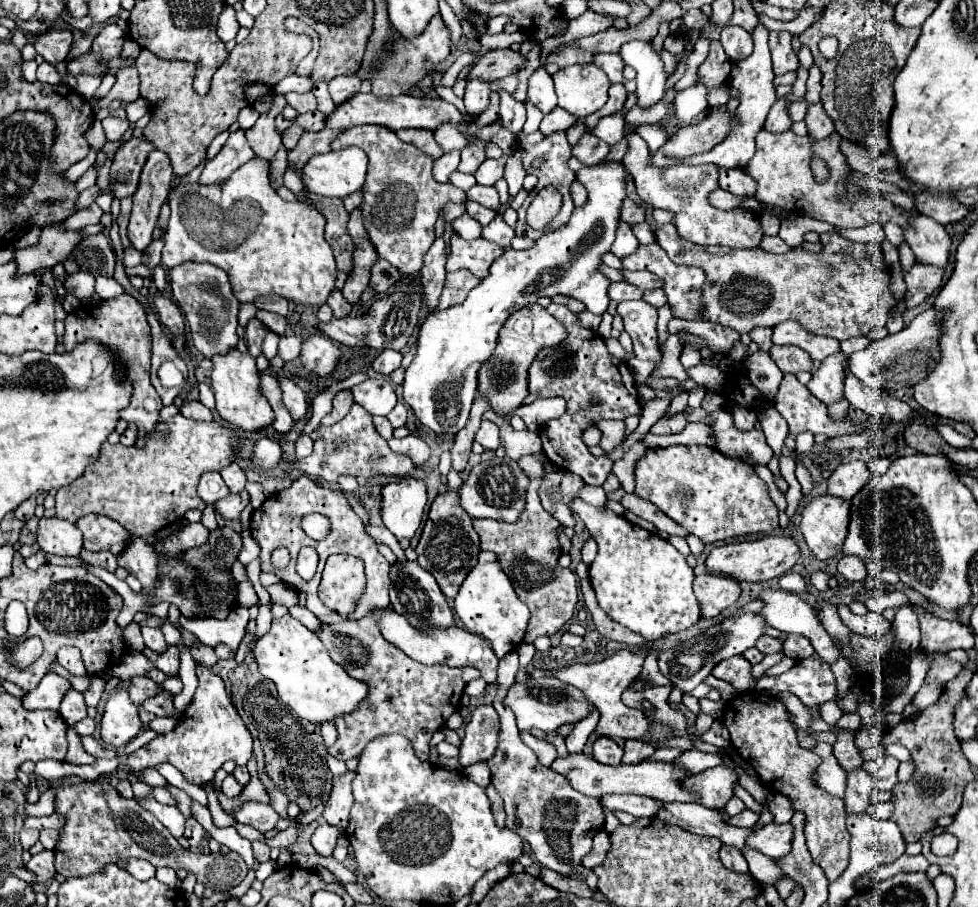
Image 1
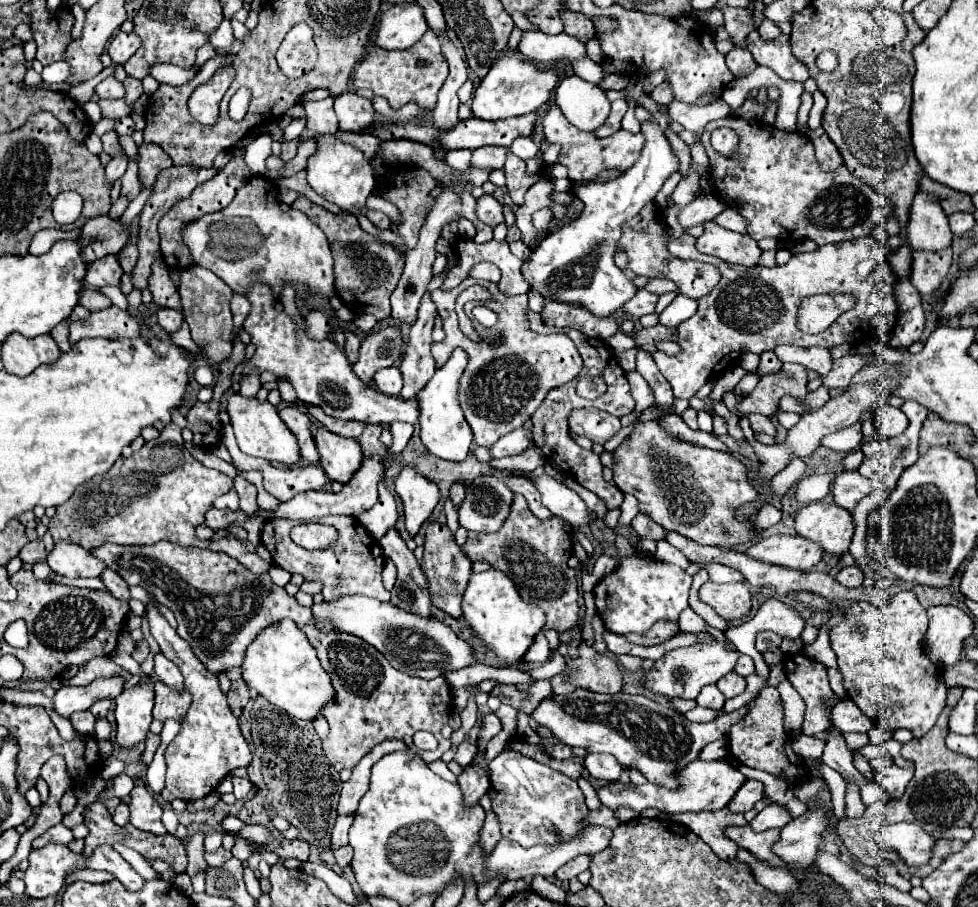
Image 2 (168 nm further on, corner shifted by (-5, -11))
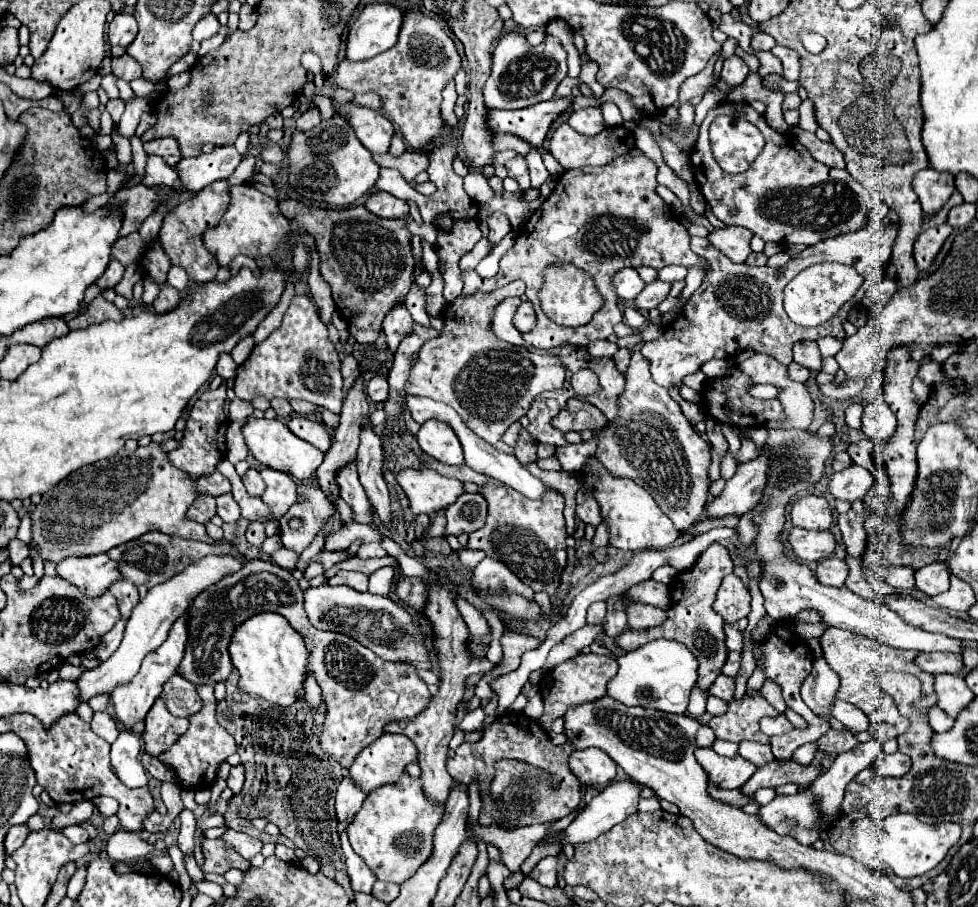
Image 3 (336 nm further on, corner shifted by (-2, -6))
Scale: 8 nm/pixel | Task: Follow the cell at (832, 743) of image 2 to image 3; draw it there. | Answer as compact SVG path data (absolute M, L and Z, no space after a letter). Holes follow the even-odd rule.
M821 657L813 659L813 673L801 685L801 697L813 713L823 719L831 717L831 705L835 701L835 691L839 689L839 677L833 673L829 663Z

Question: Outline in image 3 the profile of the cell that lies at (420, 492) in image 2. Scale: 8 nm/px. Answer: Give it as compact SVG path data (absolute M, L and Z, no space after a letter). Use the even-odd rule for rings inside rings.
M407 469L397 475L399 485L409 497L409 507L415 515L437 513L453 505L459 495L465 493L463 483L457 479L447 479L431 469Z

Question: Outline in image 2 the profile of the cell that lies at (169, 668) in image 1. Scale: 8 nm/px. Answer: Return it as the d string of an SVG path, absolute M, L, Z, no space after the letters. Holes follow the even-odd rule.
M156 678L156 686L154 686L154 694L156 694L156 704L154 704L154 718L158 720L168 720L168 718L178 718L182 720L184 714L190 708L190 700L192 696L188 694L188 688L184 686L184 690L172 690L170 686L164 686L164 682L160 682Z

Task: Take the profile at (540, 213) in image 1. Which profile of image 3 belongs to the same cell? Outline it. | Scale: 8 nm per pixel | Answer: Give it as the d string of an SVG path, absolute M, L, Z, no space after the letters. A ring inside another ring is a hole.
M621 155L615 161L611 161L609 165L603 167L581 167L581 169L573 169L563 173L557 179L555 189L551 191L551 195L547 199L543 199L543 203L539 205L539 209L529 217L529 221L525 223L525 227L521 229L521 233L515 239L515 245L503 255L501 259L501 269L495 277L488 279L481 278L476 271L469 271L462 276L464 283L463 293L461 295L475 295L475 293L489 293L495 291L497 287L505 287L507 279L523 279L527 283L527 297L533 303L535 315L537 315L537 323L529 333L523 333L523 339L527 345L535 347L535 349L543 349L543 351L551 351L553 347L561 347L561 345L587 345L591 341L597 339L607 339L613 333L613 327L617 323L621 323L623 315L617 307L617 295L611 279L613 273L625 269L625 267L655 267L661 269L665 265L683 265L683 267L691 267L697 263L705 263L699 255L695 255L689 247L689 233L687 229L681 225L681 221L677 219L677 215L673 213L673 209L657 195L657 165L653 159L641 155ZM637 229L645 229L645 233L639 237L637 241ZM633 241L637 243L633 249ZM553 261L567 261L567 263L575 263L577 267L585 269L589 275L593 275L601 295L605 297L605 303L601 313L595 313L593 321L583 325L583 327L551 327L551 319L543 313L539 299L537 299L537 291L543 285L543 271L545 265L553 263Z

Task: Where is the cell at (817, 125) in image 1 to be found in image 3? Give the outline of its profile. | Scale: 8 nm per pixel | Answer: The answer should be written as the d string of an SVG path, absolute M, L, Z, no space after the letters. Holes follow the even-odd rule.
M799 127L793 129L793 133L797 135L797 141L801 145L805 145L809 149L809 153L823 165L829 165L829 167L837 167L837 169L845 169L845 159L843 159L843 153L833 145L833 143L823 143L815 137L815 133L807 133Z

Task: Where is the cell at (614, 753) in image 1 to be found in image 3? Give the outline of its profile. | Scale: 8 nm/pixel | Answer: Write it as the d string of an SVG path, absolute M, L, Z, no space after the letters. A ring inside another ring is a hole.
M577 749L569 757L569 769L585 787L605 787L615 779L617 765L601 749Z

